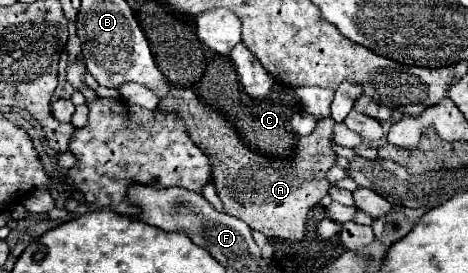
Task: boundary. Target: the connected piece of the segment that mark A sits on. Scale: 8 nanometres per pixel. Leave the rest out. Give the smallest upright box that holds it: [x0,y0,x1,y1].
[158,88,336,240]

